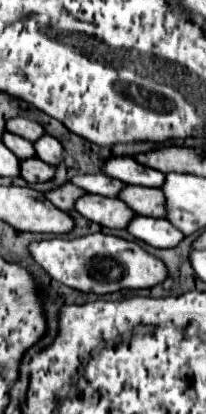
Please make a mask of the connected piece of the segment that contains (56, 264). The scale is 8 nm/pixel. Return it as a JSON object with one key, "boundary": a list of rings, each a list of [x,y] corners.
{"boundary":[[[86,234],[80,238],[48,238],[40,242],[30,242],[28,252],[38,262],[46,274],[74,290],[94,292],[94,294],[110,294],[124,288],[152,288],[166,278],[166,266],[142,250],[136,242],[122,240],[110,234]]]}

